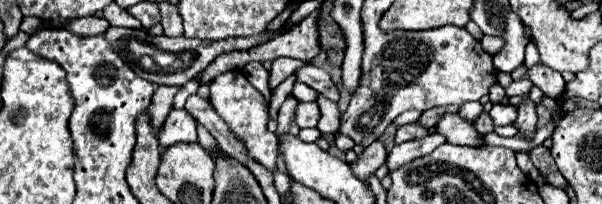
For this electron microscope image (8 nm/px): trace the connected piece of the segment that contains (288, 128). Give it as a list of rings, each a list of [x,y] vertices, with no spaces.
[[[288,96],[286,102],[280,106],[278,112],[278,128],[276,128],[276,136],[278,140],[282,140],[282,136],[298,136],[298,124],[294,122],[294,108],[298,106],[298,100],[294,96]]]

